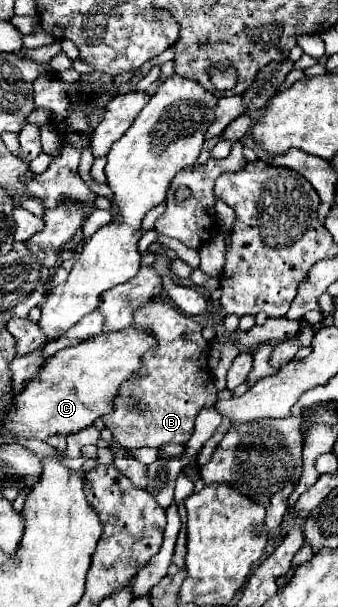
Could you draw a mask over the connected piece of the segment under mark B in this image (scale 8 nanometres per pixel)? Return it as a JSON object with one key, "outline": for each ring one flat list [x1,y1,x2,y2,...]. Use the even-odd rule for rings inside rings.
{"outline":[[147,301,133,311,133,327,157,339,151,357,141,357,147,375,127,379,113,399,113,413,103,415,115,441,127,449,163,447,169,443,187,445,193,423,201,409,217,403,217,389,207,365,209,343,201,337,201,325,165,301]]}

